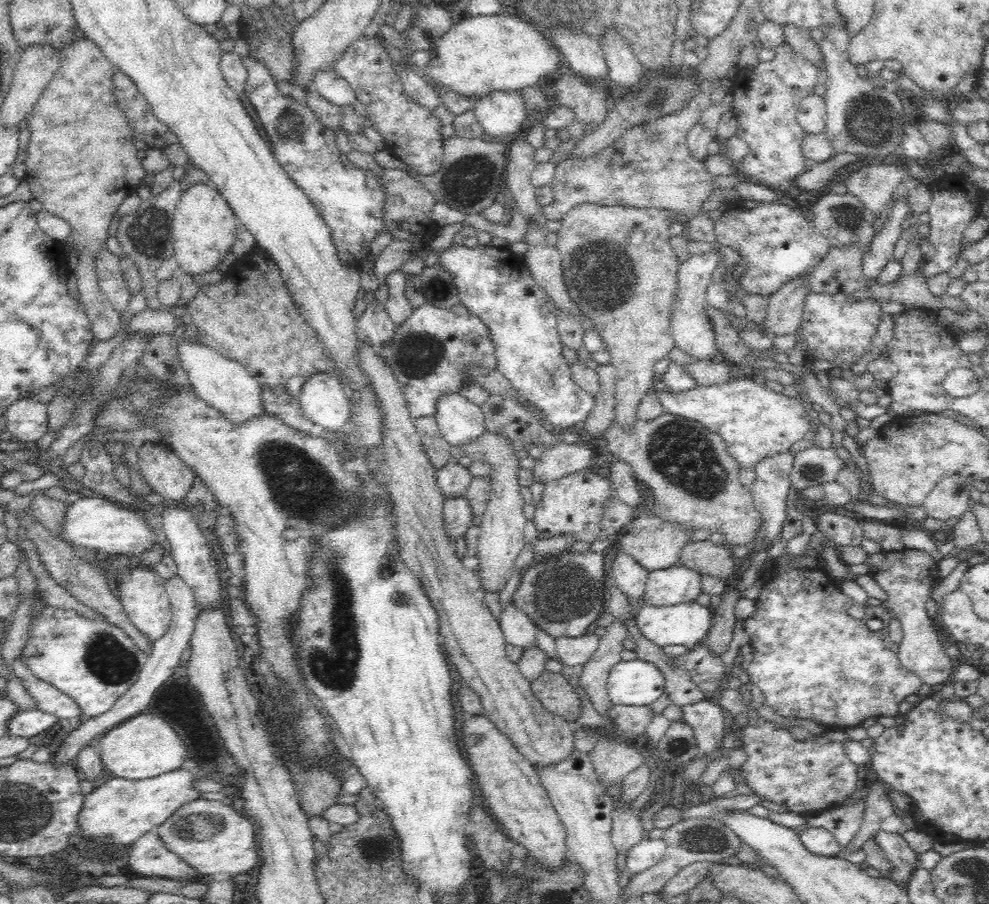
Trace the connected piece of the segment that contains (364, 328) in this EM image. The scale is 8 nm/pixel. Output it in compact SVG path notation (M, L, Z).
M376 297L367 304L365 311L357 317L356 332L359 340L375 348L384 348L394 338L395 324L390 320L385 305Z

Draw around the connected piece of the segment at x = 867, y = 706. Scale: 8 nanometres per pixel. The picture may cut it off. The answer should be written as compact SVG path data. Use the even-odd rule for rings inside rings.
M784 552L772 559L772 577L763 584L756 610L744 621L744 629L750 637L749 644L754 648L753 659L745 667L750 681L762 691L766 705L787 719L811 720L827 729L860 726L873 717L899 719L900 702L910 695L918 695L923 683L899 661L899 645L892 642L888 629L890 615L878 605L866 605L864 614L854 620L853 600L842 594L840 585L828 576L824 565L788 567L793 557L796 556ZM870 618L882 620L882 629L868 629L866 622Z

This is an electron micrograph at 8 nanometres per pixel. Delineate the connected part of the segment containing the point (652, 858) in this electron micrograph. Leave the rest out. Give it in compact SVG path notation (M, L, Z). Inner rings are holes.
M644 839L640 844L633 846L626 856L624 863L628 872L640 874L652 868L663 856L666 850L664 840Z

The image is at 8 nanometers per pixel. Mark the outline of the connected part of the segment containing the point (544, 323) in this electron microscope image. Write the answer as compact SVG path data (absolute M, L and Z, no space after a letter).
M456 243L444 252L436 253L439 258L438 264L451 275L457 287L461 303L488 327L496 351L496 368L509 380L518 396L537 406L549 424L559 430L566 430L574 424L584 422L595 406L594 397L574 382L569 366L562 357L563 345L558 335L556 320L558 306L530 275L526 268L525 256L513 253L508 247L480 245L467 248Z

